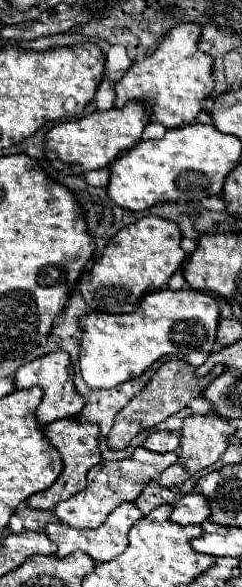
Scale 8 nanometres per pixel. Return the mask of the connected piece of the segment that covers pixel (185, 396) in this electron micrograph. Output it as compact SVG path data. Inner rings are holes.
M169 360L169 362L161 364L159 370L151 376L149 384L147 384L133 400L129 400L129 404L127 404L121 412L117 412L115 424L113 424L113 428L111 428L109 436L107 436L109 448L111 448L111 450L123 450L123 448L127 448L129 442L131 442L141 430L151 428L151 426L157 426L159 422L167 420L171 414L175 414L175 412L179 412L181 408L185 408L191 398L197 398L197 396L201 394L201 390L203 390L215 376L219 376L219 374L223 372L223 368L221 368L221 366L215 366L215 368L213 368L207 376L203 376L203 378L193 376L193 372L195 372L195 368L189 366L189 364L185 364L183 360Z

